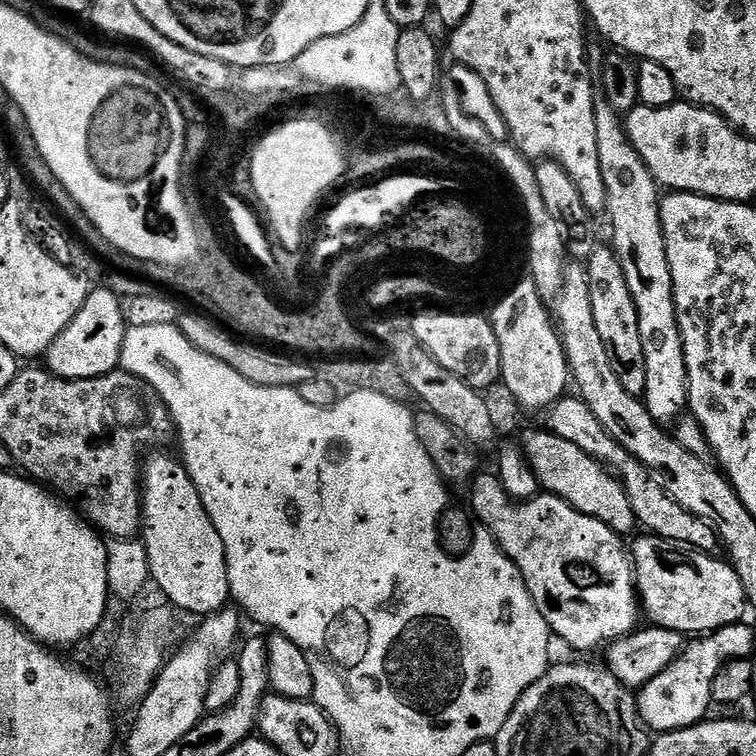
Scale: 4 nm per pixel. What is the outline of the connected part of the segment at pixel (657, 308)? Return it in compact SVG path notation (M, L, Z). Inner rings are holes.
M603 98L596 100L594 130L598 138L598 162L602 170L602 182L606 186L608 199L606 217L612 223L610 247L616 252L618 262L622 262L622 274L626 278L626 286L630 286L630 298L634 298L634 306L638 306L638 330L642 333L642 354L646 354L646 386L642 399L650 418L654 418L661 426L672 426L685 415L688 406L688 379L682 334L678 330L674 282L670 278L670 262L666 258L666 242L660 225L662 196L656 179L650 174L626 134L621 113L615 112Z

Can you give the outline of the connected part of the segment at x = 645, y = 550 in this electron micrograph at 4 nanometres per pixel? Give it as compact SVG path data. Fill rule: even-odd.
M651 534L637 535L632 542L630 555L636 573L638 604L655 627L707 634L741 623L740 615L746 612L744 587L727 559L715 560L715 555L672 544Z

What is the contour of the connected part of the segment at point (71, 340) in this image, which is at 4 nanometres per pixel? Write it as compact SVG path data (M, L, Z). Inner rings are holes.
M107 286L93 287L88 293L83 310L72 319L70 326L48 349L47 371L63 380L89 380L109 376L120 368L120 356L123 354L124 339L129 329L126 308L121 297Z

